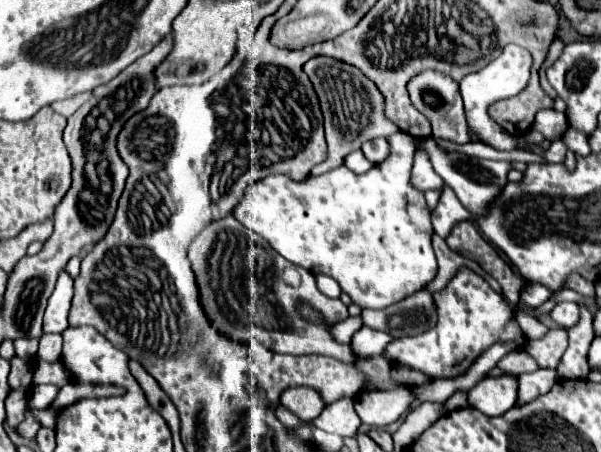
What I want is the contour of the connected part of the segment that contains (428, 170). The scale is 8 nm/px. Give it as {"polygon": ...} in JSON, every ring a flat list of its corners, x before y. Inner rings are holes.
{"polygon":[[416,152,414,156,414,168,412,168,412,184,414,188,426,192,426,190,438,190,444,186,444,182,438,178,438,174,434,172,428,154,426,152]]}

